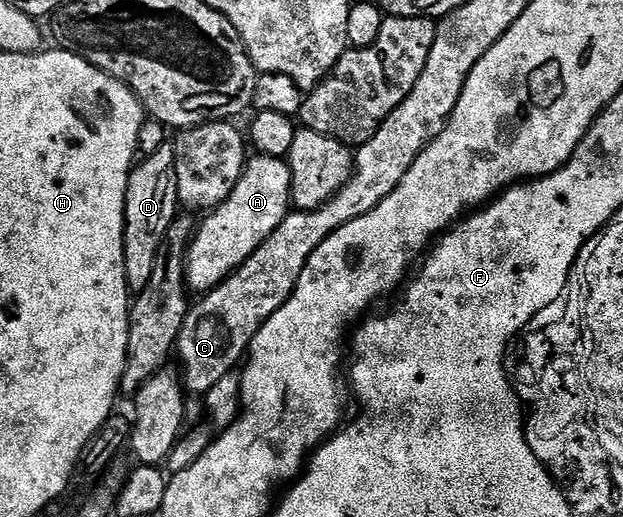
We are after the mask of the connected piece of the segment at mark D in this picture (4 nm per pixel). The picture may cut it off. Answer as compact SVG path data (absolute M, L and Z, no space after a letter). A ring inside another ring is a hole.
M166 144L150 156L145 162L137 161L132 173L128 176L126 192L126 208L124 209L124 267L129 291L139 292L150 284L150 275L154 273L154 260L158 256L158 248L170 228L170 224L178 217L178 199L176 197L176 147Z

